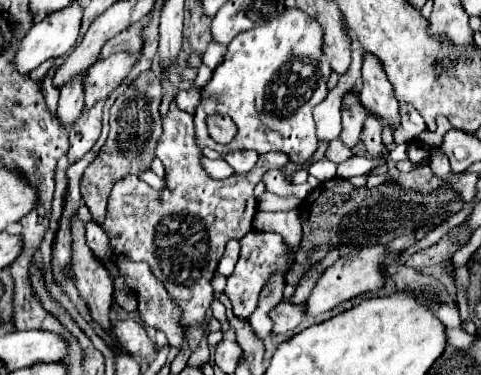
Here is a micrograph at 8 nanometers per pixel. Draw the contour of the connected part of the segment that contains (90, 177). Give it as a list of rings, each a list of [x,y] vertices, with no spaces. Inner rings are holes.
[[[147,70],[133,84],[129,84],[129,88],[111,106],[109,138],[105,146],[99,150],[97,158],[91,162],[91,166],[87,166],[81,178],[81,196],[91,212],[93,222],[97,222],[99,226],[105,220],[105,206],[109,196],[107,192],[111,190],[115,180],[145,170],[155,158],[155,146],[161,136],[161,116],[159,116],[161,98],[163,98],[163,88],[159,76],[155,70]]]

